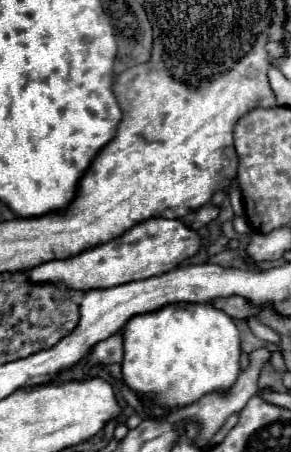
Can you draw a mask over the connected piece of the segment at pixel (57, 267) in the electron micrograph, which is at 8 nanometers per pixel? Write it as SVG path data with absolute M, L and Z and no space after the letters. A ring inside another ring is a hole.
M150 218L146 222L136 224L132 230L124 232L122 236L100 244L96 248L84 250L78 256L66 260L52 260L40 264L30 270L28 278L34 284L64 284L72 290L98 290L98 288L112 288L134 280L144 280L156 274L164 274L174 270L182 260L194 256L200 248L200 236L196 230L190 230L180 220L166 220L166 218Z

